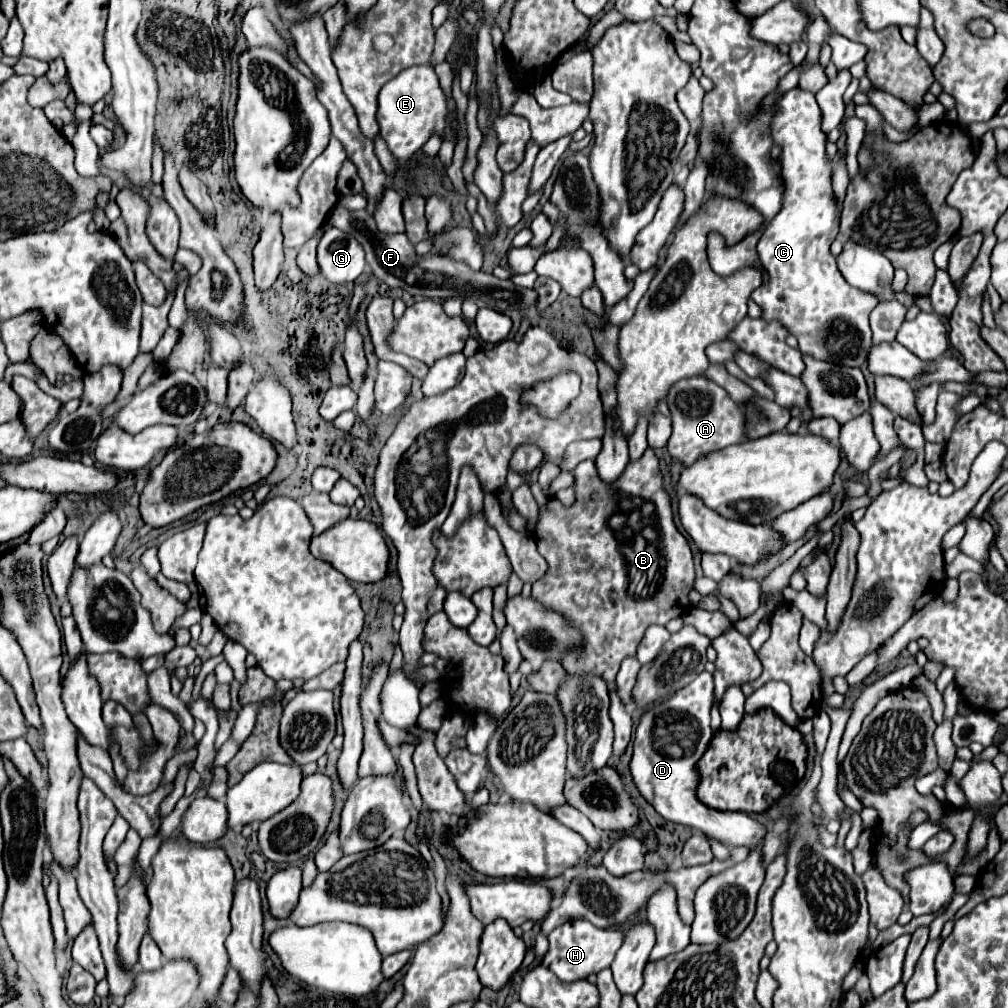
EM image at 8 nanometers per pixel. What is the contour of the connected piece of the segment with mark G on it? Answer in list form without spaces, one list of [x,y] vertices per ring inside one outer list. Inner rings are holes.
[[[329,228],[317,248],[321,276],[333,284],[357,280],[365,270],[365,252],[361,244],[337,228]]]

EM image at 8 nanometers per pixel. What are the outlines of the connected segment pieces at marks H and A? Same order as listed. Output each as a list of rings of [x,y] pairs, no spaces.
[[[569,920],[549,934],[549,952],[545,966],[551,972],[555,972],[559,980],[573,982],[585,978],[591,972],[597,974],[599,970],[609,968],[621,944],[623,944],[623,934],[619,930],[603,930],[587,920]]]
[[[695,376],[677,382],[669,392],[673,434],[669,438],[667,450],[671,458],[685,462],[685,466],[695,464],[705,454],[723,450],[731,444],[741,442],[741,408],[731,400],[731,396],[713,380],[705,376]]]

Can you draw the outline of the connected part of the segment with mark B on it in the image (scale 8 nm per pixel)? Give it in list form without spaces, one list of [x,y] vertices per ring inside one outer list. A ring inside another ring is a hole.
[[[651,448],[645,452],[645,458],[629,462],[625,474],[621,476],[621,484],[617,482],[617,486],[605,486],[605,482],[597,478],[593,460],[583,460],[577,464],[573,476],[573,506],[563,506],[557,498],[549,498],[547,504],[539,508],[539,518],[531,536],[549,568],[545,576],[533,584],[533,596],[547,608],[565,614],[585,634],[583,656],[575,658],[575,654],[571,654],[563,662],[563,668],[581,678],[599,676],[611,686],[619,672],[621,660],[635,656],[635,650],[651,624],[665,626],[669,620],[689,612],[689,592],[695,582],[693,556],[685,536],[675,528],[671,502],[663,490],[659,460]]]

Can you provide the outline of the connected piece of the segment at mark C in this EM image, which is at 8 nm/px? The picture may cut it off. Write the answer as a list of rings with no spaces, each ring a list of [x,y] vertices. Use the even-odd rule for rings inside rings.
[[[801,88],[789,90],[779,100],[779,112],[773,118],[773,140],[783,148],[781,164],[785,178],[785,206],[773,224],[765,230],[761,242],[757,244],[759,258],[769,272],[769,284],[759,286],[751,298],[763,308],[765,320],[779,320],[785,324],[793,336],[799,340],[799,350],[803,354],[811,354],[821,360],[845,364],[845,366],[863,366],[871,346],[871,330],[869,330],[869,314],[873,306],[877,306],[877,298],[869,294],[861,294],[861,290],[849,286],[841,276],[835,258],[829,252],[831,242],[839,234],[839,212],[831,190],[831,166],[825,156],[827,136],[821,132],[821,110],[815,102],[815,94],[805,92]]]

